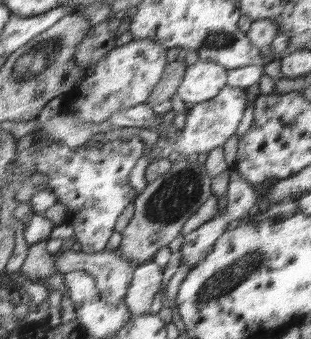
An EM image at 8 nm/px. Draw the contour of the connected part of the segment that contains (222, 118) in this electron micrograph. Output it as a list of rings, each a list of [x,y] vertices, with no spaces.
[[[228,86],[216,98],[212,100],[189,106],[185,127],[182,133],[178,134],[175,150],[182,157],[192,156],[195,154],[210,153],[212,150],[224,147],[224,144],[236,136],[246,108],[248,108],[247,89],[242,87]]]

